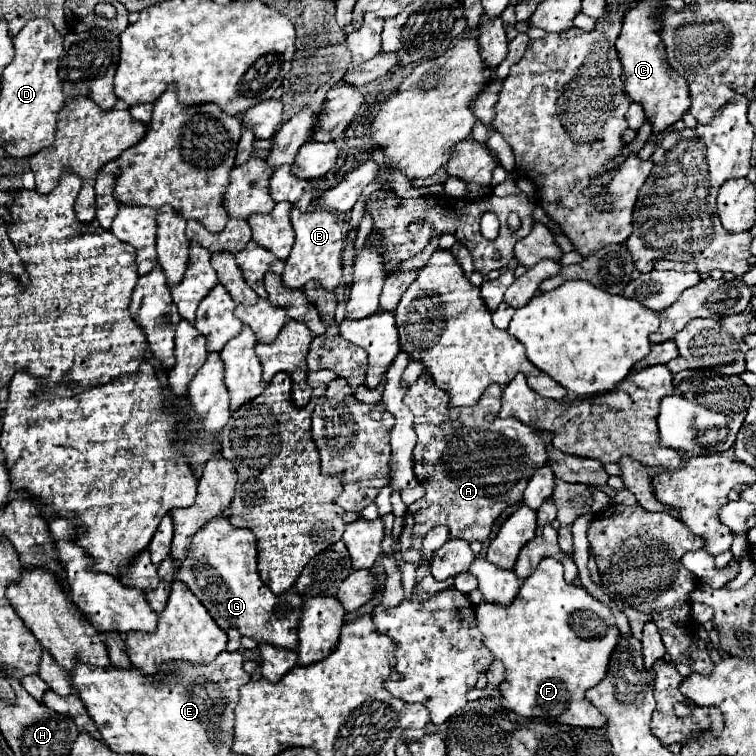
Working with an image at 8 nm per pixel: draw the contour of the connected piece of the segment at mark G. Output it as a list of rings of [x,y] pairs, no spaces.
[[[219,515],[217,519],[211,519],[193,535],[187,557],[181,561],[175,579],[183,581],[193,595],[205,605],[205,609],[211,613],[215,623],[221,629],[237,627],[241,635],[253,637],[259,643],[271,643],[275,647],[295,649],[297,647],[297,627],[299,627],[299,613],[301,613],[301,597],[297,593],[283,593],[279,597],[273,595],[273,591],[261,581],[257,571],[257,541],[255,535],[247,527],[233,527],[227,515]]]

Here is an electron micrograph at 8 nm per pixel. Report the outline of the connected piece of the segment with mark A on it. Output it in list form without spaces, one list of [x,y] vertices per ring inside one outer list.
[[[425,371],[407,391],[405,403],[415,415],[417,445],[413,463],[417,481],[425,489],[425,497],[407,507],[403,533],[399,537],[403,561],[421,561],[419,547],[423,535],[435,527],[449,527],[451,539],[485,541],[495,519],[515,503],[523,501],[523,489],[533,471],[547,463],[545,445],[553,435],[537,431],[515,417],[499,417],[499,399],[503,387],[493,383],[481,399],[469,407],[449,407],[449,395],[437,389],[431,375]]]

